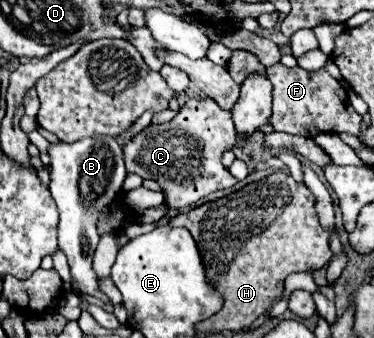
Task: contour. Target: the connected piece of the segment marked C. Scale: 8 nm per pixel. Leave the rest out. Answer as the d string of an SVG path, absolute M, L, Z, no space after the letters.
M192 97L180 113L160 125L148 125L134 139L124 145L126 171L136 173L142 179L154 179L166 193L166 205L172 209L184 209L196 205L210 193L236 185L236 179L222 165L222 153L234 149L236 131L232 113L218 109L210 97Z

